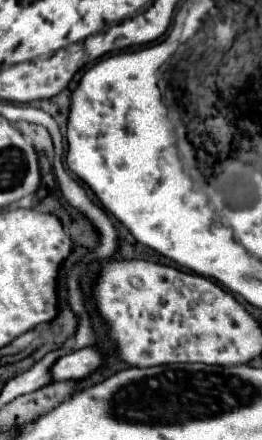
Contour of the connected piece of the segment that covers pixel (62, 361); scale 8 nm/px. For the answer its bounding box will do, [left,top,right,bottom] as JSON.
[51,346,105,382]

